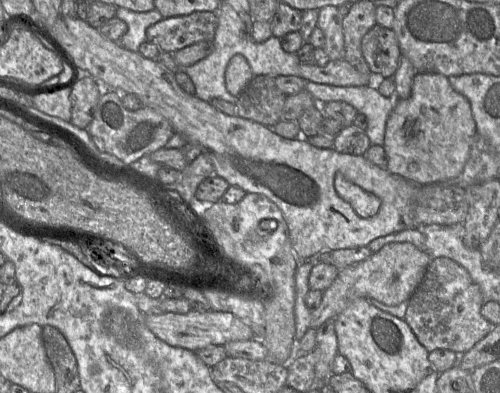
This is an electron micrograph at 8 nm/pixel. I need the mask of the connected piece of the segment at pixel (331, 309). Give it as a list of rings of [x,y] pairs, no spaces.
[[[389,243],[368,259],[340,269],[336,279],[323,292],[321,304],[311,311],[309,327],[318,329],[357,299],[373,298],[388,306],[409,301],[422,282],[430,261],[431,257],[425,250],[411,243]]]

